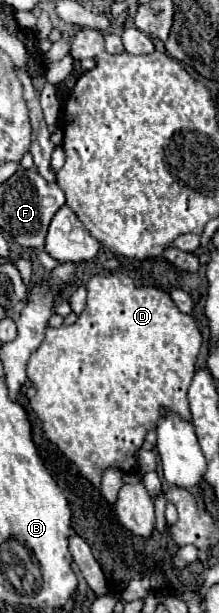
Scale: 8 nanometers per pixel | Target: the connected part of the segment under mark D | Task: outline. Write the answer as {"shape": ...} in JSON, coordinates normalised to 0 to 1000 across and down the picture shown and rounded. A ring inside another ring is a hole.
{"shape":[[[575,445],[429,449],[402,462],[402,494],[356,524],[320,533],[210,537],[192,563],[146,576],[128,618],[164,631],[137,664],[192,687],[192,700],[429,791],[457,791],[457,775],[484,762],[621,768],[621,736],[639,732],[676,700],[703,700],[721,667],[795,667],[868,687],[858,631],[895,608],[895,582],[922,563],[922,546],[886,520],[831,511],[776,481],[712,468],[621,468]]]}

